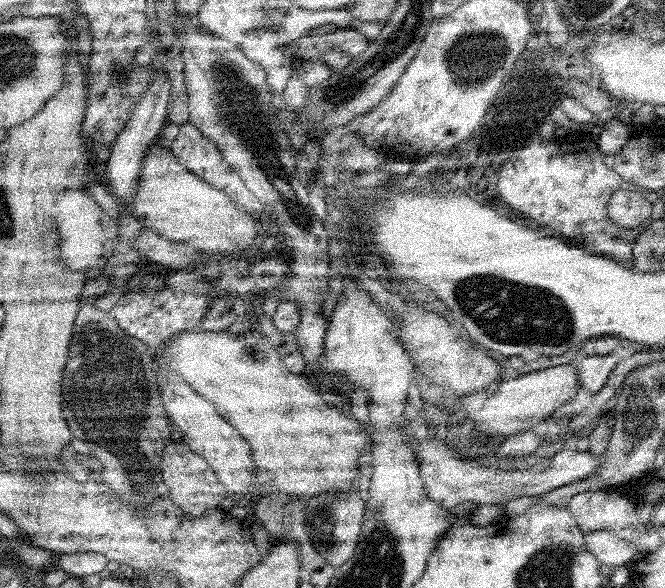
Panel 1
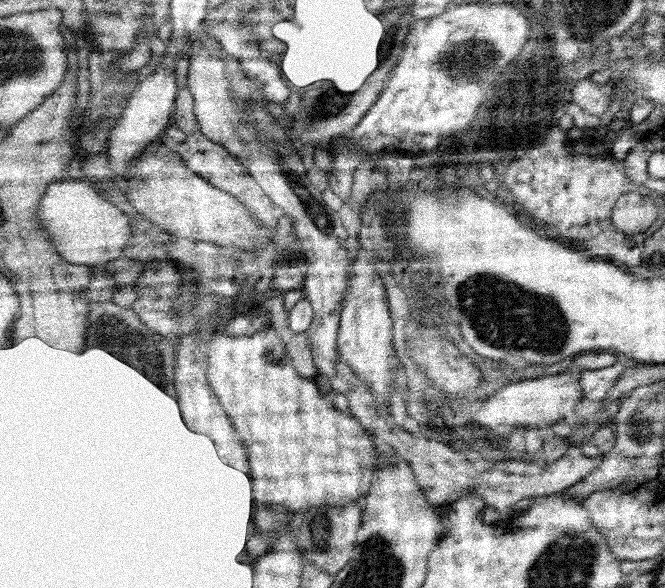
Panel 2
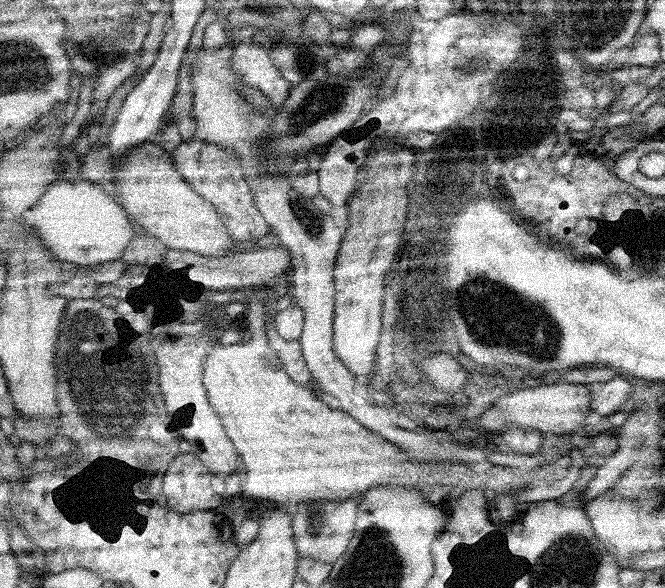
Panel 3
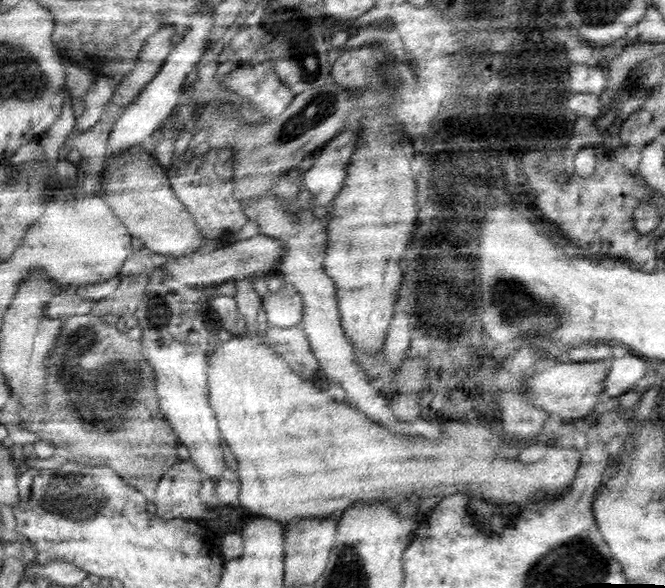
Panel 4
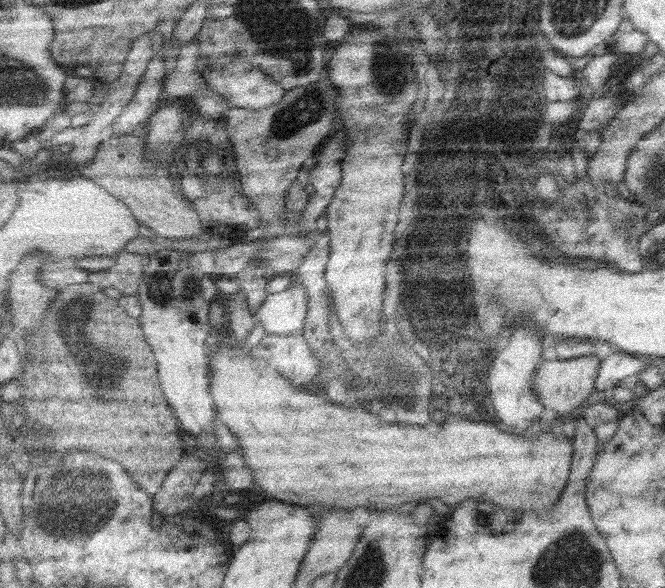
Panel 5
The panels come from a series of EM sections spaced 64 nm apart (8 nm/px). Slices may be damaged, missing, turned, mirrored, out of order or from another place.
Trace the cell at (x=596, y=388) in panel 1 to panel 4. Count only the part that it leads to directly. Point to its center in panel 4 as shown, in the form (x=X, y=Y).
(x=623, y=373)

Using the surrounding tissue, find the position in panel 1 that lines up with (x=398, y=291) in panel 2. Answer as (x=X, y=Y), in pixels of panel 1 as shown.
(x=393, y=295)

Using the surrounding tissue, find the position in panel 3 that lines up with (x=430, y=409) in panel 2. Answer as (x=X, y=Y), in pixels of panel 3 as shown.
(x=425, y=411)

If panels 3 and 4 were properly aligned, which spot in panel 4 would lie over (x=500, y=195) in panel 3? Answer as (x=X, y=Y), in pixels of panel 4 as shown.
(x=520, y=192)

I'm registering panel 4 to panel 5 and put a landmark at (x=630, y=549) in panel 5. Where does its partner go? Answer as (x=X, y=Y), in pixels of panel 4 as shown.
(x=637, y=558)

